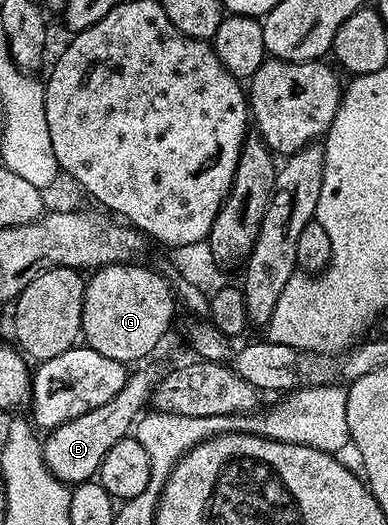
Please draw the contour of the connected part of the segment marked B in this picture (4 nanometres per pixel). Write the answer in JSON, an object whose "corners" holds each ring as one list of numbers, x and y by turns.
{"corners":[[144,370,138,371,137,374,135,371,124,385,122,392,114,396,114,400,47,431,42,442,44,469,57,481,65,484,79,484,95,479,99,475,100,465,106,452,110,452,110,448,121,445,127,439,124,438,127,434,129,437,130,431,145,409,144,402,146,406,153,389,154,378]]}

